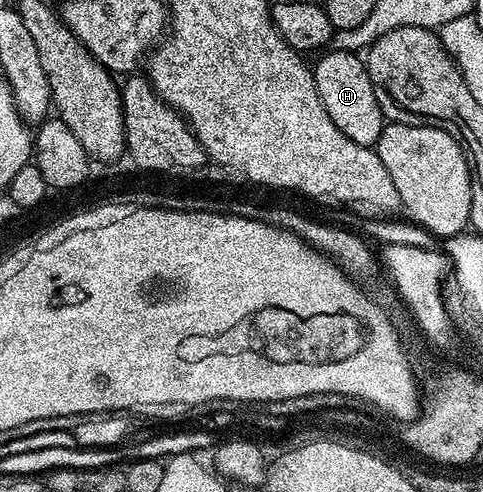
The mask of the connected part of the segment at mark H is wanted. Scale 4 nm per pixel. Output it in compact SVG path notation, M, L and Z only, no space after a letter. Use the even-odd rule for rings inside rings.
M334 49L323 52L318 59L312 65L314 82L320 95L320 103L324 103L324 111L332 115L332 123L336 123L336 127L340 127L340 131L344 131L344 135L348 135L352 143L377 146L384 118L365 60L358 53Z

